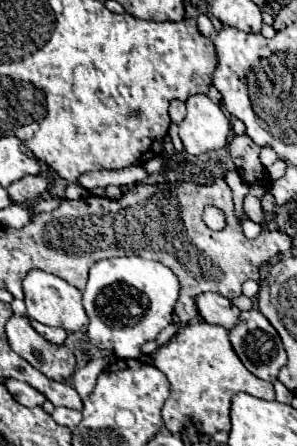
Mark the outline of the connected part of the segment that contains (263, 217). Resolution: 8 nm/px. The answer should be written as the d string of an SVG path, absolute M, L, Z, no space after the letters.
M246 196L244 198L244 214L246 214L250 220L258 222L258 224L274 220L274 212L264 212L264 210L262 210L262 204L260 204L260 198L254 196Z

